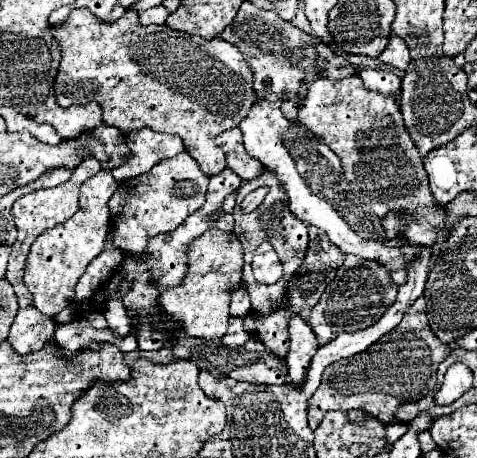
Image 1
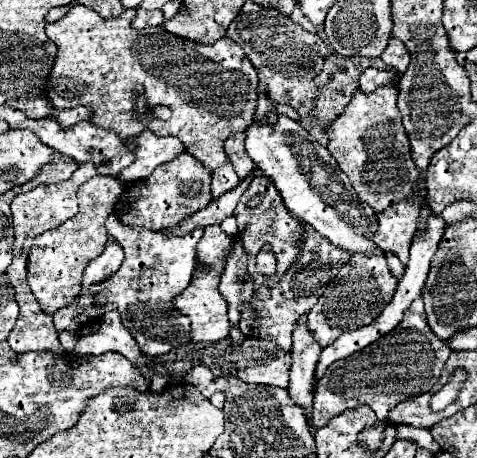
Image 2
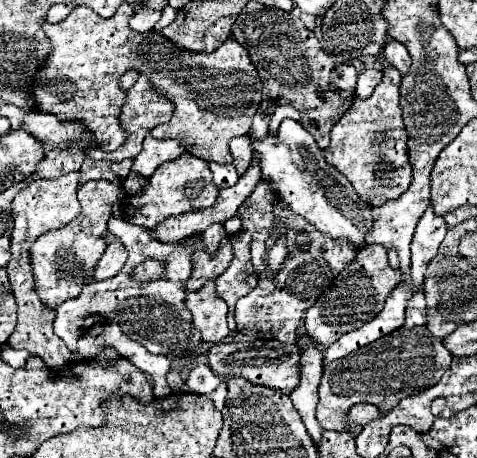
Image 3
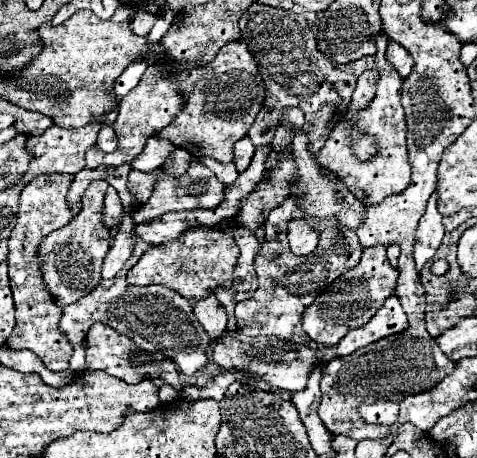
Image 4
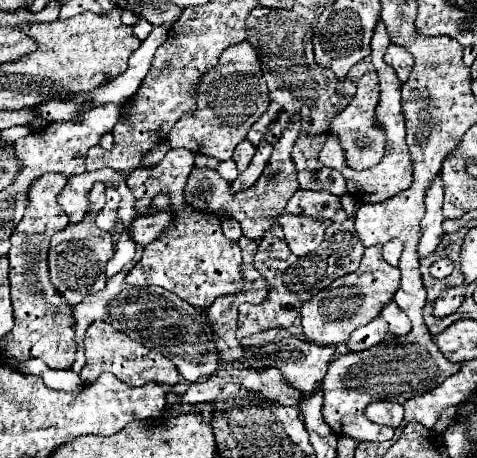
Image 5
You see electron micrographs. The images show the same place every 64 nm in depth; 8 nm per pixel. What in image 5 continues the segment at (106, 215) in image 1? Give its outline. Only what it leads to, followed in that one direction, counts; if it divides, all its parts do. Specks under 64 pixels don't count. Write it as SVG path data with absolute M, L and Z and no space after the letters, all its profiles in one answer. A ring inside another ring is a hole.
M94 184L90 190L90 212L80 224L70 224L64 230L56 232L50 242L48 262L50 262L50 278L56 290L66 298L68 304L80 304L88 294L96 294L108 282L106 276L106 262L114 256L114 242L112 236L100 230L94 222L96 214L104 208L104 184Z

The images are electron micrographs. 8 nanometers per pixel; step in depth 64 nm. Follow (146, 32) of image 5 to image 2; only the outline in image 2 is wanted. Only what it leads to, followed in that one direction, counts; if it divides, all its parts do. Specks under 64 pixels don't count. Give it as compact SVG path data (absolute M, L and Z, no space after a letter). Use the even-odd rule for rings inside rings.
M138 8L136 12L138 12L138 14L136 14L136 18L132 20L132 28L138 28L138 30L148 28L148 26L158 26L158 24L162 24L162 20L164 20L162 10L142 10L142 8Z

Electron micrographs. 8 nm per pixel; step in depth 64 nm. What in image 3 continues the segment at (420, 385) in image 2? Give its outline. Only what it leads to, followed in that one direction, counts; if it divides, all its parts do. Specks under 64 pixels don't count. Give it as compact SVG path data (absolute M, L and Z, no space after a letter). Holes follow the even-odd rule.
M416 290L406 306L404 328L324 366L322 382L318 388L320 404L316 408L316 418L324 430L348 430L352 436L358 436L362 426L346 426L346 414L354 404L370 402L380 406L382 412L392 410L404 396L432 388L450 368L450 362L452 356L444 348L442 340L430 336L426 328L424 292Z

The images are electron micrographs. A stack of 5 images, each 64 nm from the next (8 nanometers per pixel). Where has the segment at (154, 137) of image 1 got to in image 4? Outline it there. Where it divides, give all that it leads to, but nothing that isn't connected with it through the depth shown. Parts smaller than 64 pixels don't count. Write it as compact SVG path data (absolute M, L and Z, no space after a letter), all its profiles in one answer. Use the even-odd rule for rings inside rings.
M150 138L144 152L132 162L132 168L142 170L142 172L154 172L156 168L160 168L164 164L168 154L174 150L176 150L176 146L172 146L170 140Z

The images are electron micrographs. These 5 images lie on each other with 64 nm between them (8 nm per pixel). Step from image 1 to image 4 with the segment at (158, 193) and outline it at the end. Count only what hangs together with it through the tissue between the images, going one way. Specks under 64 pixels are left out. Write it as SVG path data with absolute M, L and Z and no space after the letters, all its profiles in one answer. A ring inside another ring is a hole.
M194 160L188 168L188 172L182 178L172 178L166 174L158 174L156 188L146 204L140 204L134 212L134 222L148 222L168 210L198 210L198 208L216 208L224 200L224 184L214 176L214 172L206 166L202 166L198 160Z

